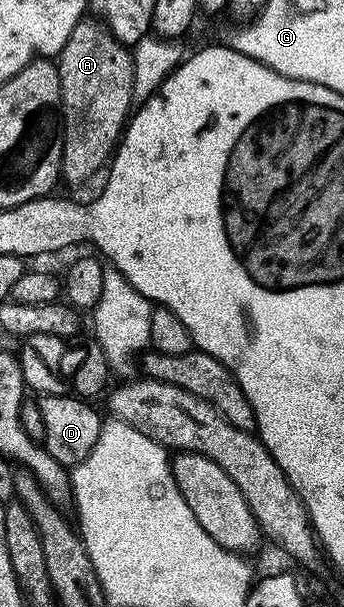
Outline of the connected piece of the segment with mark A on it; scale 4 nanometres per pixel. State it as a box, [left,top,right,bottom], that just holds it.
[58,19,134,184]

